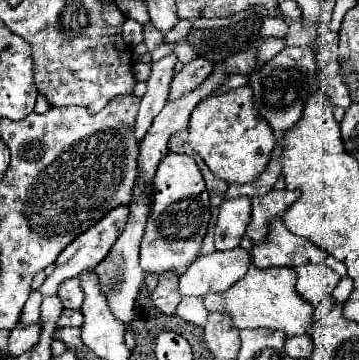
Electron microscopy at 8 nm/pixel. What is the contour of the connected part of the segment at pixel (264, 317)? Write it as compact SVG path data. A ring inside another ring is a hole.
M251 265L245 277L235 281L227 291L209 293L203 299L207 311L229 313L233 325L239 329L275 329L287 337L295 337L309 333L313 327L313 305L297 293L293 269L257 269Z

